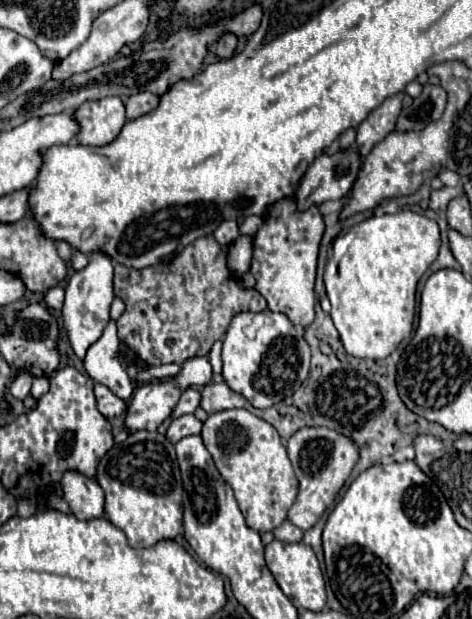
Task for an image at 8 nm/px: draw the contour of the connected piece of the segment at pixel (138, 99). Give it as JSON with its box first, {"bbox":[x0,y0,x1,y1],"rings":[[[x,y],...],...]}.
{"bbox":[125,91,159,119],"rings":[[[143,91],[143,93],[137,93],[137,95],[131,95],[125,103],[127,107],[127,119],[137,119],[149,111],[153,111],[157,107],[159,99],[155,95],[151,95],[149,91]]]}

